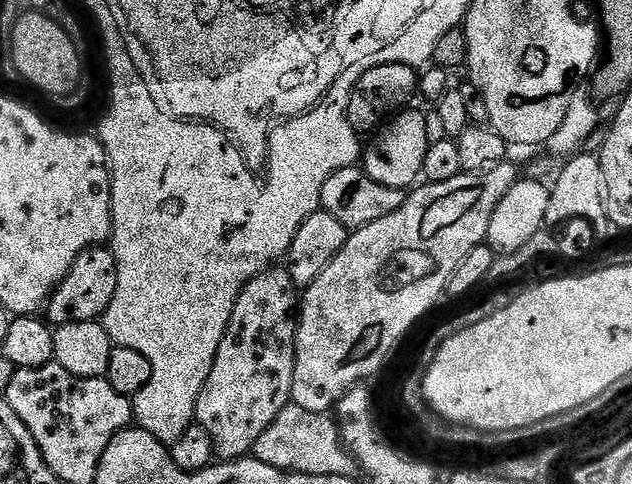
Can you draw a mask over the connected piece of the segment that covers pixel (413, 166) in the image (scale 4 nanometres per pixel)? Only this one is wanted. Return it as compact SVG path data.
M407 108L395 114L373 135L374 143L365 147L360 166L368 176L372 176L372 180L376 180L376 184L388 184L388 188L406 190L422 178L424 156L428 156L432 133L428 130L426 114L414 109Z

